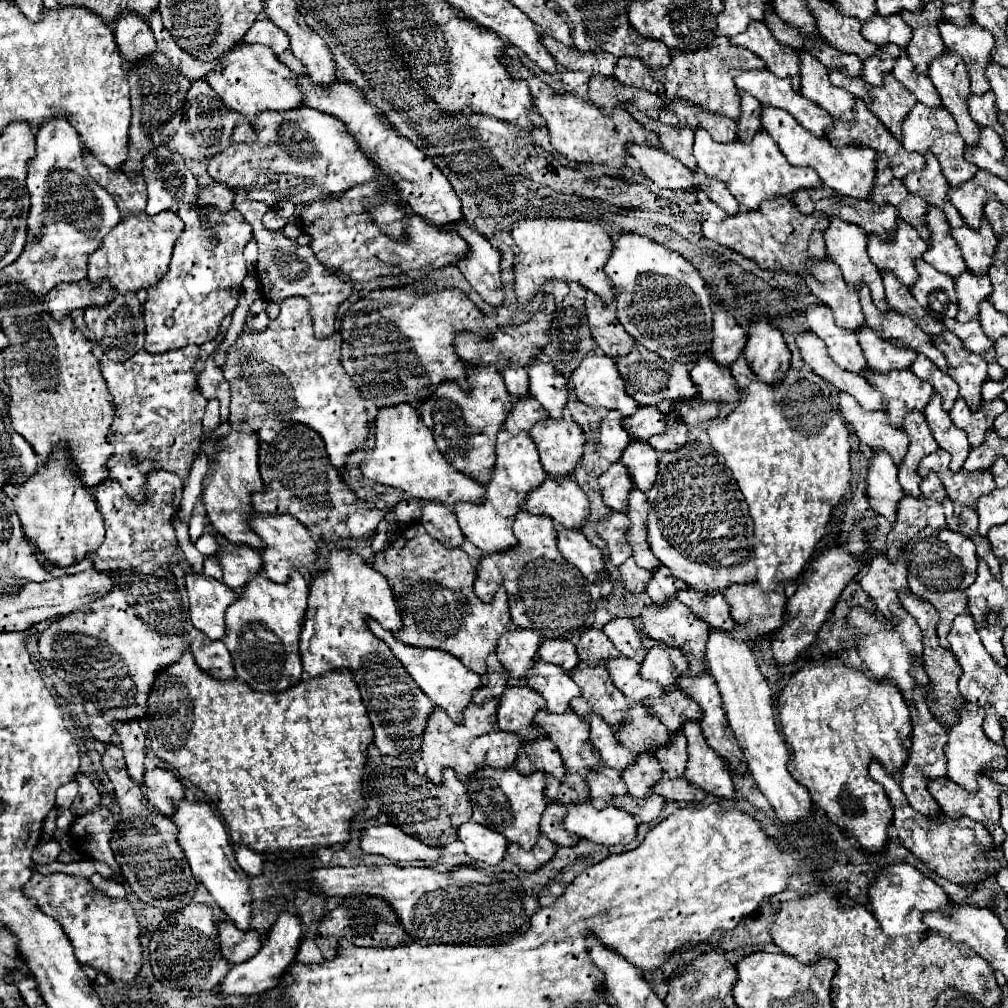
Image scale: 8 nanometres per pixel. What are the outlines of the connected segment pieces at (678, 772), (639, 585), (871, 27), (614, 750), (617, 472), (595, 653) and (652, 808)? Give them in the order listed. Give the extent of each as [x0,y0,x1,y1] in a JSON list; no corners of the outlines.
[[655,733,687,777],[619,557,651,593],[861,13,911,47],[587,713,635,771],[597,463,633,511],[575,627,621,665],[613,793,665,821]]

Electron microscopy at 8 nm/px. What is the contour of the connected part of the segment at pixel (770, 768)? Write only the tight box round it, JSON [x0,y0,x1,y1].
[705,629,811,823]

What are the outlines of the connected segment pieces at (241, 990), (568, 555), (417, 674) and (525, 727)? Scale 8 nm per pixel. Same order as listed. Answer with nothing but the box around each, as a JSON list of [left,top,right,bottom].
[[221,913,303,995],[557,527,611,597],[367,619,481,721],[497,685,545,741]]

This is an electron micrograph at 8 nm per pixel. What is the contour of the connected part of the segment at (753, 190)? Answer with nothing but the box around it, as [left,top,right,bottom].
[693,129,821,211]

